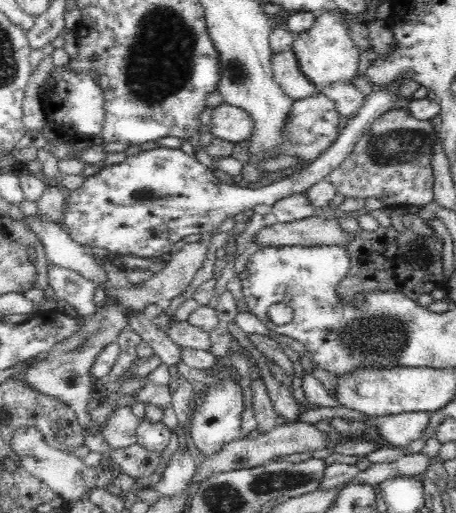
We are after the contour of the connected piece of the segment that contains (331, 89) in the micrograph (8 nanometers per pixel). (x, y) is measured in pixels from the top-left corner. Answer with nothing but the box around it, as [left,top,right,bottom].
[319,82,366,124]

